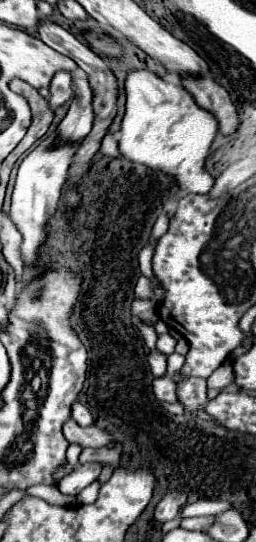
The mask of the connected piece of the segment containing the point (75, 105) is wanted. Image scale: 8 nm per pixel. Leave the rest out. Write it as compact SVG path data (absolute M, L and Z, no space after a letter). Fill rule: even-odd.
M74 77L74 99L72 105L58 125L58 133L66 137L66 145L86 137L94 125L94 109L92 109L94 93L86 77Z

